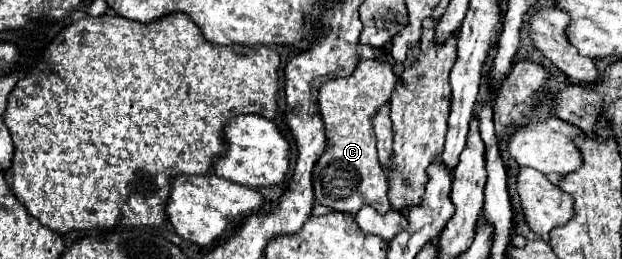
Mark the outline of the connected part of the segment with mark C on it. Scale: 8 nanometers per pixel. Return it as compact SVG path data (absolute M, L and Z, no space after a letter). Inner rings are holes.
M363 60L359 62L359 66L355 68L351 76L335 78L321 86L317 102L319 102L319 112L327 130L327 148L313 170L313 190L319 204L335 208L339 212L351 212L351 214L357 214L365 204L373 206L379 214L387 214L391 210L389 198L387 198L387 176L377 158L375 132L371 126L371 118L375 116L375 110L379 110L379 106L389 104L391 94L395 86L399 84L401 84L401 78L393 72L391 64L381 60Z

